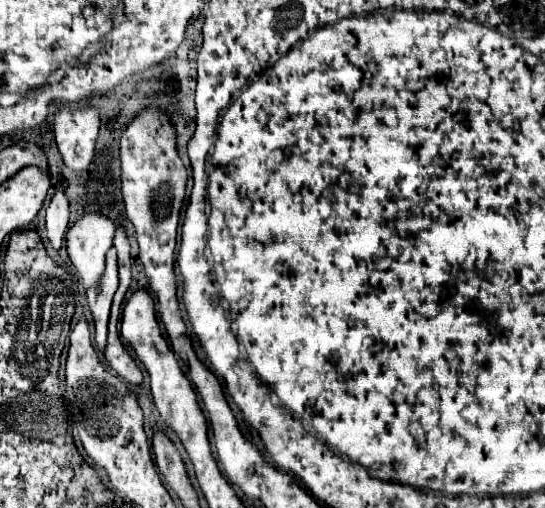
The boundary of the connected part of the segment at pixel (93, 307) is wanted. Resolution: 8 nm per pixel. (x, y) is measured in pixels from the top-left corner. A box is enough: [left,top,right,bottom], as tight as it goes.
[88,248,118,354]

